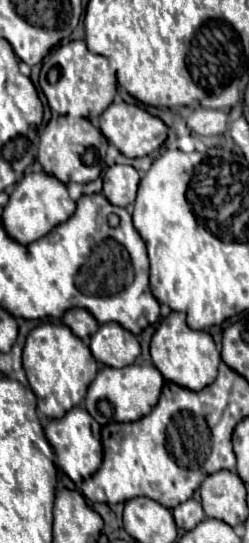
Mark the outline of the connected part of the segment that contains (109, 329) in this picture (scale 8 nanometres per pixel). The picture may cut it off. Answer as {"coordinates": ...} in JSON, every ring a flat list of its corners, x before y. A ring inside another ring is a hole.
{"coordinates":[[105,323,91,337,91,353,93,357,109,367,125,367,131,365,139,355,139,341,121,325]]}

